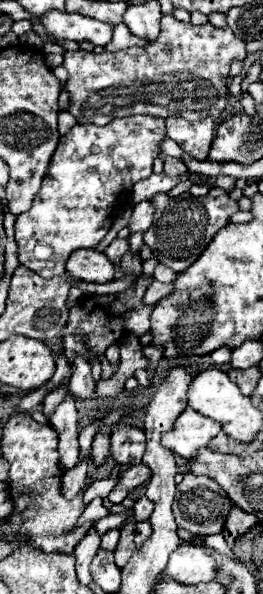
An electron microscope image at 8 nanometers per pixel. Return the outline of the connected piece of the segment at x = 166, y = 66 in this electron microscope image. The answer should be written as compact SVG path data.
M164 16L160 36L144 48L132 46L128 50L120 50L120 54L118 52L94 54L84 50L78 52L68 50L64 54L64 66L70 74L64 84L64 88L70 92L68 112L72 112L78 122L82 124L92 122L96 126L104 126L114 118L132 116L132 114L148 114L160 118L182 116L192 122L208 116L218 118L226 108L226 100L228 100L226 76L230 70L230 62L234 58L238 60L246 58L246 46L244 40L236 38L236 34L230 28L216 28L212 24L194 26L194 24L178 22L174 16Z

